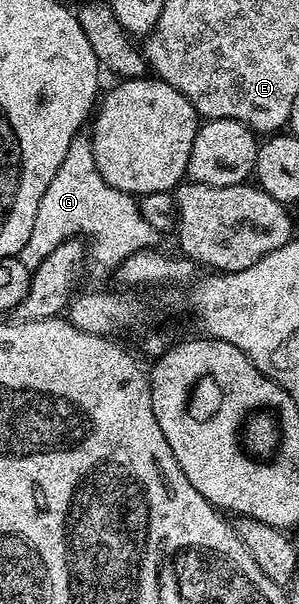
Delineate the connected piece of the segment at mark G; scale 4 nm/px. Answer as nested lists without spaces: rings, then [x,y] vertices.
[[[76,136],[73,144],[69,144],[69,152],[65,152],[57,176],[49,180],[49,188],[45,188],[45,196],[41,196],[41,204],[37,204],[33,232],[29,232],[29,240],[25,240],[25,248],[21,248],[17,256],[27,270],[36,270],[53,248],[76,236],[82,236],[89,243],[92,259],[111,268],[119,267],[126,258],[133,256],[133,252],[152,249],[157,239],[157,232],[149,220],[141,216],[138,201],[105,184],[101,172],[97,172],[91,140],[87,136]]]

